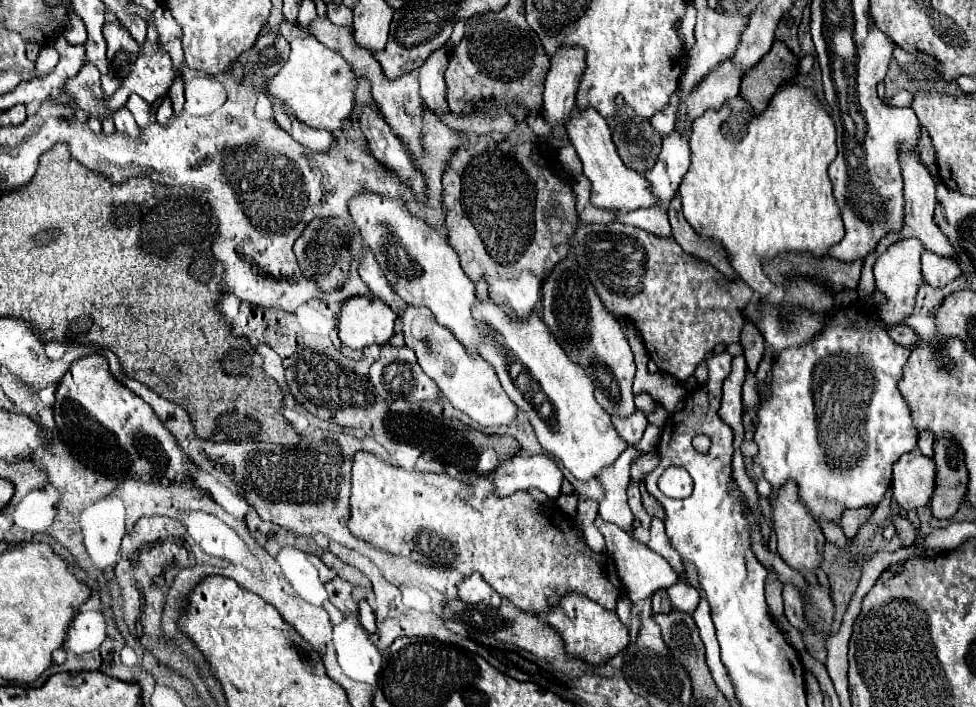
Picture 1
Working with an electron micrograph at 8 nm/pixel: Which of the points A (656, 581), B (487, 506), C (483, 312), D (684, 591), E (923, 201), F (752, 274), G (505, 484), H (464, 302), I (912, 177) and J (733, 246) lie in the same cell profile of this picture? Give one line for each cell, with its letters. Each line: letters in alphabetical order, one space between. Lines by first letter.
A
B
C
D
E I
F J
G
H

